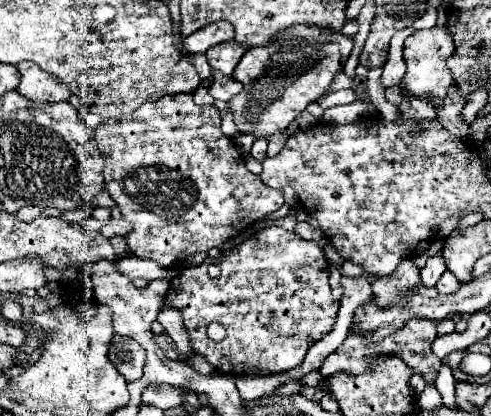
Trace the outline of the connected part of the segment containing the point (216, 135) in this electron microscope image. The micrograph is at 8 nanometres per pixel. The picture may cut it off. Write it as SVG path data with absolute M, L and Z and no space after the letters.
M166 95L158 101L150 101L144 103L142 107L138 107L134 113L126 115L120 121L102 121L95 129L95 141L98 149L102 151L102 157L106 161L104 165L104 189L110 193L110 197L114 199L114 203L118 205L120 213L124 215L124 219L128 219L134 225L134 231L128 235L128 247L130 251L140 257L140 259L152 259L156 263L160 263L162 267L174 267L178 263L182 263L186 257L194 255L194 253L206 253L212 247L220 247L224 241L228 241L230 237L238 235L244 227L262 221L266 215L278 211L284 205L284 195L278 189L270 189L268 185L262 183L262 179L254 173L250 173L244 165L242 155L238 153L238 149L234 147L234 143L222 133L220 129L220 113L214 105L196 105L192 101L192 95Z

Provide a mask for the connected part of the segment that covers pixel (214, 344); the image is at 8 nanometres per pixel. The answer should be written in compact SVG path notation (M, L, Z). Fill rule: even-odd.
M270 227L224 251L218 259L212 259L212 263L222 269L220 277L214 279L208 275L210 261L204 261L198 267L186 267L178 277L170 281L166 301L180 309L180 313L184 315L184 325L190 333L192 349L202 353L218 371L232 377L264 377L270 373L290 371L304 361L308 349L316 341L332 331L340 301L336 301L330 293L330 265L318 243L304 241L292 231ZM210 323L224 325L226 337L222 341L208 339L206 327Z

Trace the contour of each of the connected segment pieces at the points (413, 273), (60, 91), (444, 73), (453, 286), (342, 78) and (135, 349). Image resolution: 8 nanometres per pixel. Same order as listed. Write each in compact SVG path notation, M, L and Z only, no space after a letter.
M404 259L394 273L390 275L382 275L378 277L372 287L374 287L374 303L380 307L386 307L390 303L398 303L398 299L410 299L412 287L420 281L420 273L416 269L416 265L410 259Z
M22 61L16 65L20 73L20 85L16 91L34 103L58 103L70 97L66 85L58 83L52 75L42 71L36 63Z
M432 27L424 31L414 31L404 43L404 59L406 59L406 75L400 81L400 87L414 97L432 95L434 99L442 99L446 95L448 87L452 85L452 73L446 67L446 59L454 53L454 41L450 31L444 27Z
M446 271L442 275L442 279L436 283L438 293L454 293L454 291L458 291L458 287L460 287L460 281L450 271Z
M338 73L336 77L334 77L334 81L330 83L330 87L328 87L328 91L326 93L332 93L332 91L340 91L340 89L352 89L354 87L354 79L352 77L348 77L346 73Z
M114 335L108 351L114 367L124 375L126 381L136 381L142 377L142 367L146 363L146 351L130 337Z

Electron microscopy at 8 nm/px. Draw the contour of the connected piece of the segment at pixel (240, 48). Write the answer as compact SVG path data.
M226 41L226 43L218 43L218 45L210 47L210 51L206 51L206 57L208 57L208 63L212 69L222 71L224 75L232 75L234 67L238 65L238 61L246 53L246 49L248 49L246 43Z

